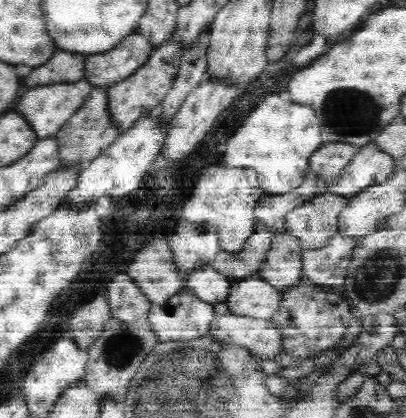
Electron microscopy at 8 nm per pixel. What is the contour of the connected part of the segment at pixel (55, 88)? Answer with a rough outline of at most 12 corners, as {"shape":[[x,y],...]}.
{"shape":[[84,78],[34,88],[18,108],[47,140],[90,99]]}

